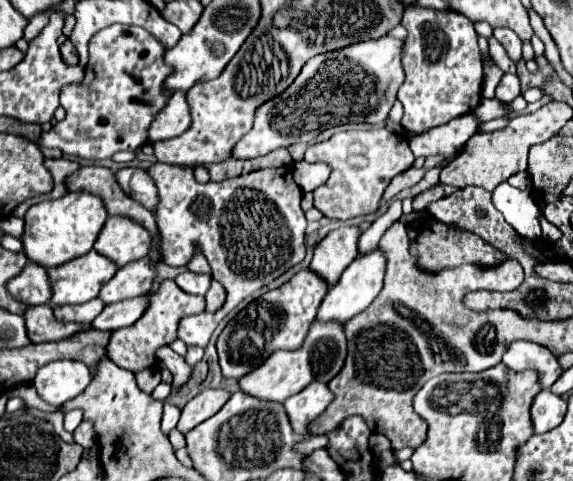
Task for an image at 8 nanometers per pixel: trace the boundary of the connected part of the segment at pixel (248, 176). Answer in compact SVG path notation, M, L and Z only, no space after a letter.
M155 163L147 169L157 193L159 205L155 221L159 233L163 231L163 263L181 267L187 263L187 243L199 241L211 265L213 279L223 283L227 291L225 305L215 313L199 313L181 319L177 337L187 345L205 347L217 323L235 309L245 297L269 285L305 257L305 229L307 221L299 207L301 189L293 181L289 167L257 169L221 183L197 183L191 167L175 167Z

